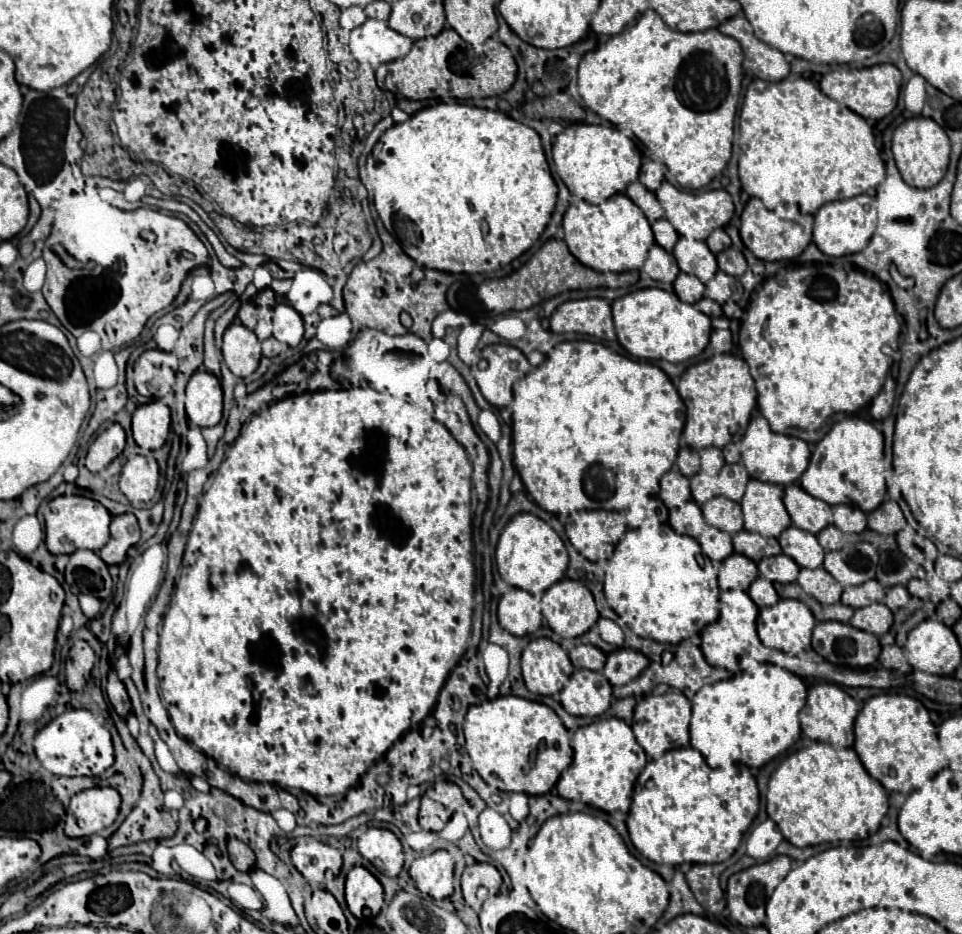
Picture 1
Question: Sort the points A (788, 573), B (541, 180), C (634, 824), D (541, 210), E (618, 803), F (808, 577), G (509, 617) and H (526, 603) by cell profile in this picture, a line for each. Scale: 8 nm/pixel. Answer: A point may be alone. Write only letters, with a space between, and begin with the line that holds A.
A
B D
C
E
F
G H

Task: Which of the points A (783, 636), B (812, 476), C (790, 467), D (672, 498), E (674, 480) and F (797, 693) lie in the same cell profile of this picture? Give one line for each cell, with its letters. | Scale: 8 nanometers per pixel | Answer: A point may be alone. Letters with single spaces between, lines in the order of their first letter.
A
B
C
D E
F

